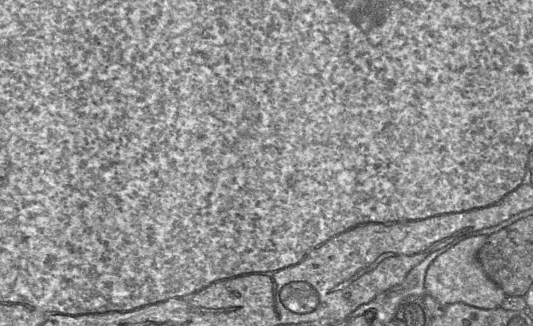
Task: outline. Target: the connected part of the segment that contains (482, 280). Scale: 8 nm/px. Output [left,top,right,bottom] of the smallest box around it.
[425,236,507,309]

